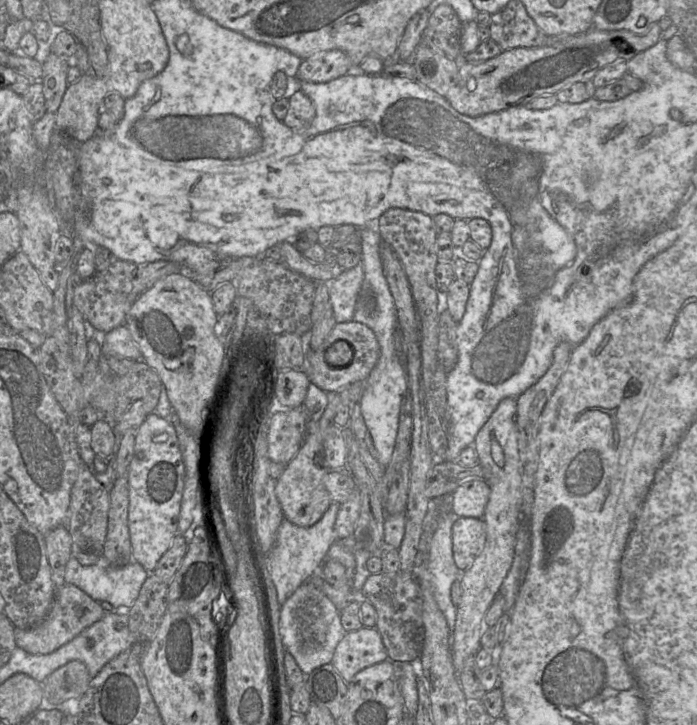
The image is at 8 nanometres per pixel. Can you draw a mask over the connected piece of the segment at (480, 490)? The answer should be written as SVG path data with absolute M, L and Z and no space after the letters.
M485 479L469 480L450 495L448 509L459 517L482 519L490 496L490 487Z

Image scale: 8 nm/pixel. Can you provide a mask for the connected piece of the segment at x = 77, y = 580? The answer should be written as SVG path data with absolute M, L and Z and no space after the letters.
M72 556L66 564L64 582L77 586L97 602L107 602L112 607L118 608L120 606L132 607L147 577L148 572L134 561L122 566L108 564L83 566Z

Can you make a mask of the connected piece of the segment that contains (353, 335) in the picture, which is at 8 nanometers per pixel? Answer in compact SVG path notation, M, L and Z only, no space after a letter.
M355 321L336 323L318 349L309 351L307 348L306 374L311 384L324 392L333 393L352 383L365 381L379 356L379 343L368 326Z

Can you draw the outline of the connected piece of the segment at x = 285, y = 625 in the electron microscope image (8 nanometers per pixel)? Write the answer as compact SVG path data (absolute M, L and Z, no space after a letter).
M317 578L303 583L281 606L279 630L283 646L306 675L331 663L334 651L346 631L334 603L318 588Z

